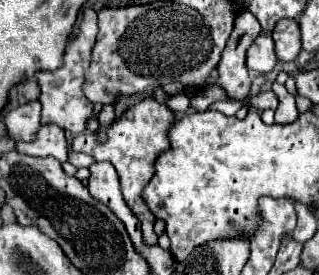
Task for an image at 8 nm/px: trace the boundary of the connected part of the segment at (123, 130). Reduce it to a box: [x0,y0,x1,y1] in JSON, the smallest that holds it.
[72,98,174,244]

